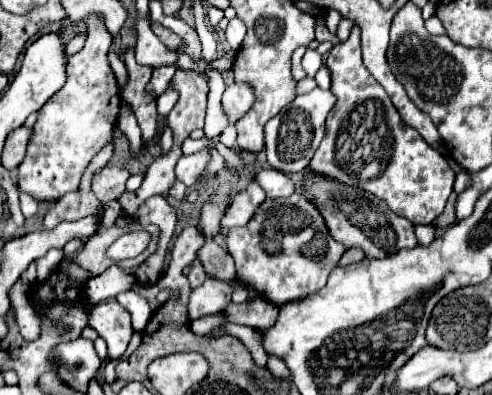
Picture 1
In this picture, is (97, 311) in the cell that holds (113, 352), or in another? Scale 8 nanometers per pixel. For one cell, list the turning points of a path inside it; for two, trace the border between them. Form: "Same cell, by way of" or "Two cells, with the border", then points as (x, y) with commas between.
Same cell, by way of (113, 351)

